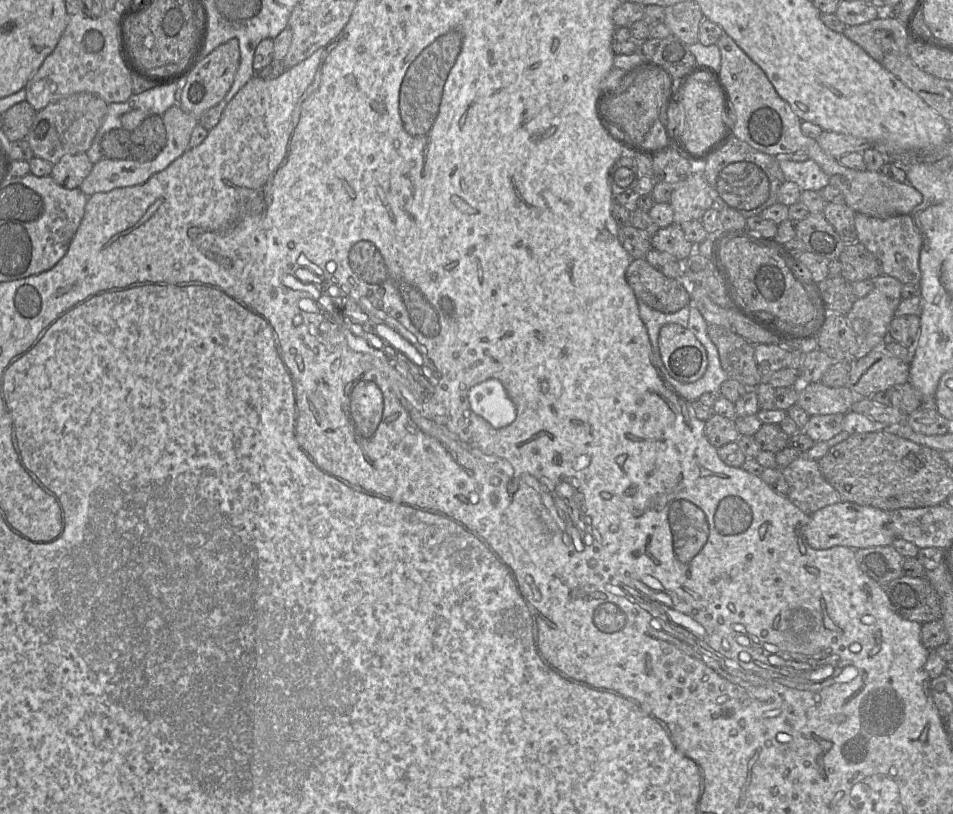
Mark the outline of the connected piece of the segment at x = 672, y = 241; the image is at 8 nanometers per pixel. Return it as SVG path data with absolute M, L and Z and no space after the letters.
M672 224L659 230L651 237L651 246L679 261L684 261L695 252L695 245L685 238L679 224Z

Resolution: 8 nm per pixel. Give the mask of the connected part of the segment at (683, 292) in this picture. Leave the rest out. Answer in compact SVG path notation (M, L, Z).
M632 259L626 280L638 301L662 313L674 313L691 302L690 285L665 276L645 259Z

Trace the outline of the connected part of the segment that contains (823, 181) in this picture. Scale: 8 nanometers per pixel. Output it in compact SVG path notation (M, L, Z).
M781 159L779 166L785 180L796 183L801 191L821 191L829 184L829 177L812 159L803 162Z

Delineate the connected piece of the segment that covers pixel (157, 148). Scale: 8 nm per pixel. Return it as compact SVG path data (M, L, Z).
M149 115L131 132L130 158L140 162L155 159L167 143L162 116Z

